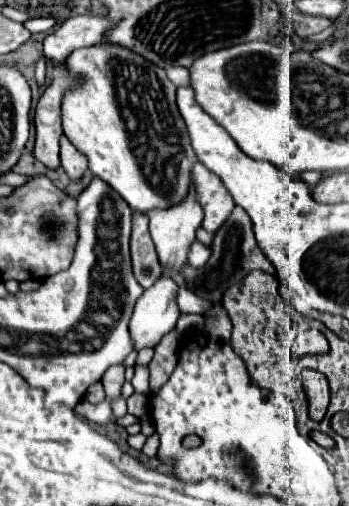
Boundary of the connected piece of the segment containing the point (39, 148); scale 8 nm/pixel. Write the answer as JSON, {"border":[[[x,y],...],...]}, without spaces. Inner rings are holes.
{"border":[[[65,65],[53,71],[53,83],[49,89],[39,97],[35,107],[35,149],[33,155],[41,161],[47,169],[57,169],[59,163],[59,137],[63,135],[61,127],[61,97],[69,87],[69,71]]]}

